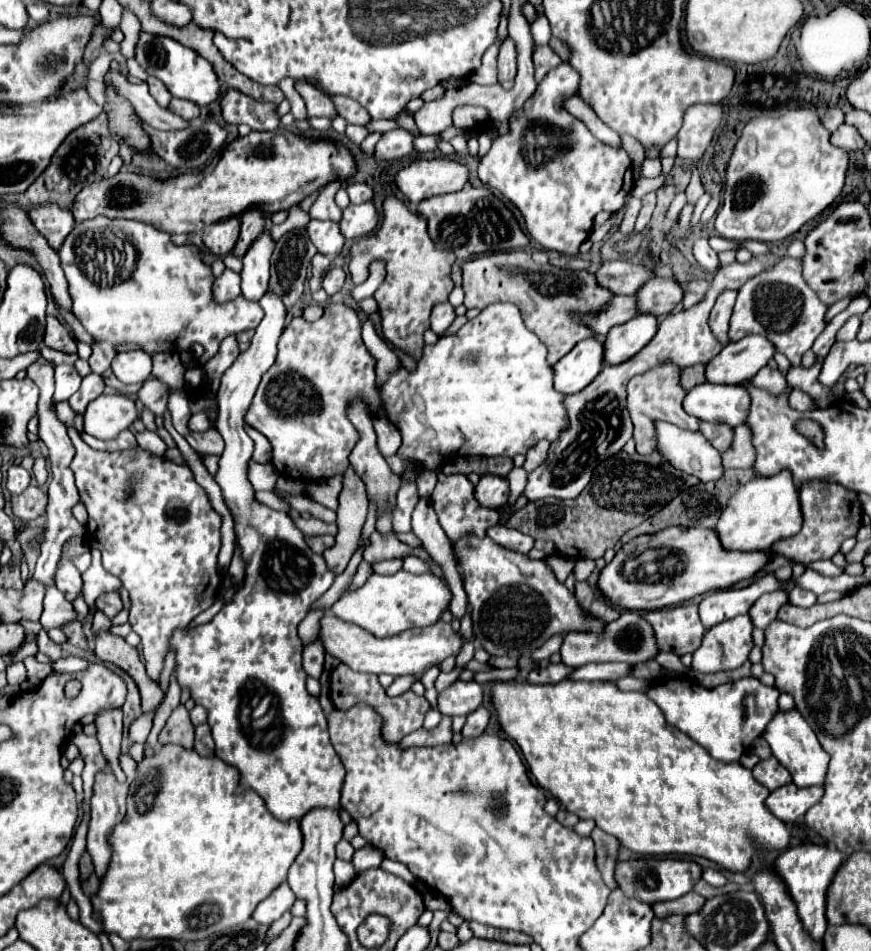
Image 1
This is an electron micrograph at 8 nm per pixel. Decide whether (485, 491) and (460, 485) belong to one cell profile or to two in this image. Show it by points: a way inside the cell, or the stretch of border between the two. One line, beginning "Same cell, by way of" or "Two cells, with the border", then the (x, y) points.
Two cells, with the border (475, 486), (474, 494), (476, 500), (481, 504), (481, 507), (483, 507), (483, 509), (489, 508), (499, 510)

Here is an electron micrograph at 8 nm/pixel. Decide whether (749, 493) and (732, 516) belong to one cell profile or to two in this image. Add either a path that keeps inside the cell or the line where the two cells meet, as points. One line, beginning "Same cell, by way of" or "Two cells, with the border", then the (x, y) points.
Same cell, by way of (733, 517)

